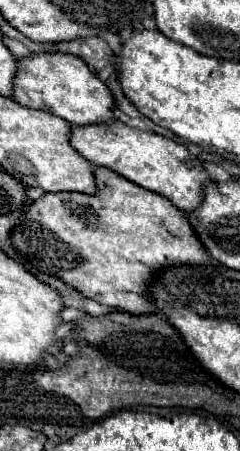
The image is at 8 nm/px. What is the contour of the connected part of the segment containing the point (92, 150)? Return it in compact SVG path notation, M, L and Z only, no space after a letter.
M119 120L113 124L89 124L77 128L73 126L71 146L91 164L105 166L135 184L141 184L143 188L169 198L179 210L185 212L191 212L203 204L203 188L205 184L213 182L203 168L203 162L193 156L187 146L153 132L129 128Z

